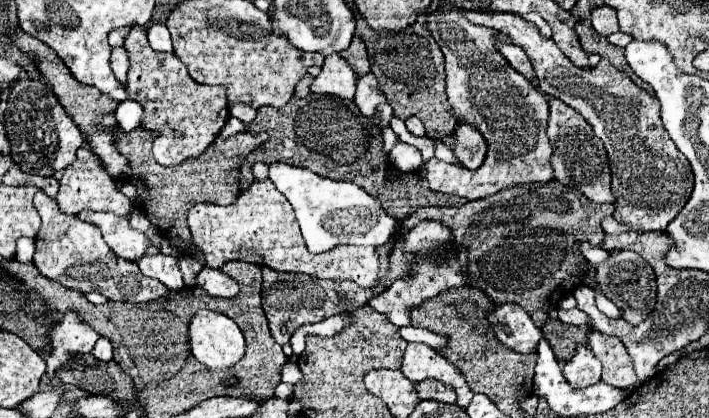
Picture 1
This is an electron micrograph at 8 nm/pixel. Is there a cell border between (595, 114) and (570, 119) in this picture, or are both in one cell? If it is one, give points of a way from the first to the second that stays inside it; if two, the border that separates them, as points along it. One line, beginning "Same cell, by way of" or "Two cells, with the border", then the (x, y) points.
Two cells, with the border (549, 99), (561, 100), (569, 105), (569, 107), (575, 109), (591, 125), (593, 133), (603, 141), (612, 175), (611, 191), (613, 192)

